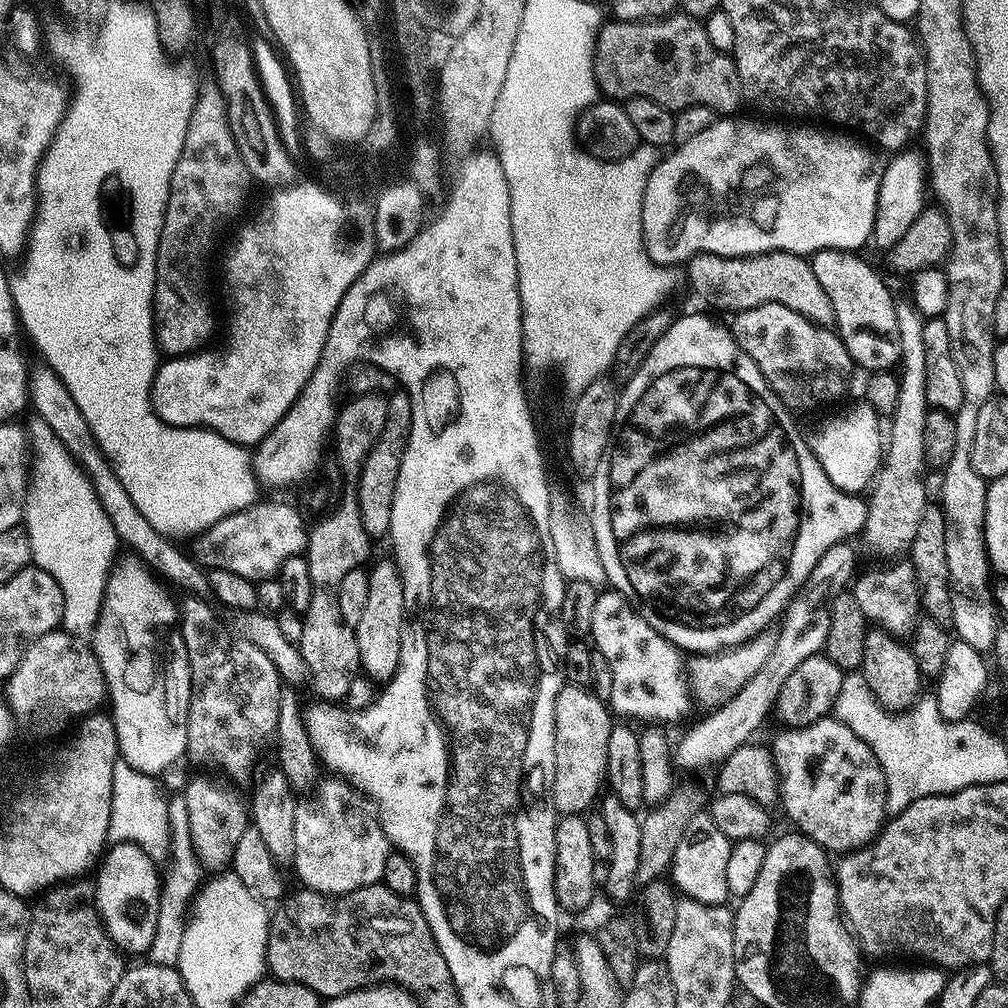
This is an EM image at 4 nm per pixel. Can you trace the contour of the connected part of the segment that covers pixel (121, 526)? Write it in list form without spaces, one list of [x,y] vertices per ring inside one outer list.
[[[47,366],[41,368],[33,367],[28,377],[28,398],[31,407],[36,407],[36,414],[44,424],[50,426],[50,430],[66,446],[66,450],[72,455],[73,460],[80,465],[88,474],[92,482],[92,489],[96,491],[96,497],[100,505],[106,510],[110,518],[112,528],[116,532],[117,541],[124,542],[129,540],[132,544],[137,544],[141,552],[160,570],[159,575],[165,581],[173,580],[180,588],[190,594],[203,593],[206,588],[206,582],[200,571],[186,556],[180,555],[179,543],[173,542],[169,537],[162,535],[157,528],[152,528],[150,522],[146,522],[144,515],[134,506],[134,502],[126,494],[122,482],[117,478],[116,472],[108,463],[105,455],[101,452],[96,440],[92,437],[90,426],[78,410],[74,398],[70,398],[70,392],[61,382],[58,373],[53,372]]]

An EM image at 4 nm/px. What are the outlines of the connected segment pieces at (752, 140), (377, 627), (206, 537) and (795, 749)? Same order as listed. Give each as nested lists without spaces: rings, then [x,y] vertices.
[[[732,114],[725,115],[723,118],[716,118],[716,121],[705,123],[704,129],[698,134],[694,134],[694,138],[683,141],[679,146],[673,147],[671,151],[667,153],[668,157],[661,159],[659,163],[655,165],[649,171],[648,185],[646,190],[642,193],[642,222],[640,227],[642,229],[642,244],[643,247],[648,249],[648,256],[656,264],[662,264],[665,266],[676,264],[679,260],[683,262],[691,261],[694,254],[713,254],[718,256],[755,256],[762,252],[770,252],[773,250],[779,250],[781,252],[797,252],[799,256],[807,257],[809,254],[815,254],[817,252],[823,252],[826,248],[839,248],[841,250],[860,250],[860,247],[868,240],[868,235],[873,235],[874,225],[876,222],[876,198],[878,196],[878,190],[880,189],[880,174],[881,169],[876,168],[876,156],[867,148],[864,144],[859,144],[854,140],[853,135],[845,134],[840,130],[832,130],[836,132],[819,132],[816,128],[783,128],[780,124],[763,124],[760,120],[735,120],[737,117]]]
[[[395,559],[380,560],[373,568],[367,569],[370,590],[366,597],[362,618],[354,625],[358,654],[363,671],[373,681],[387,682],[400,665],[402,650],[402,634],[404,633],[404,591],[400,570],[396,567]]]
[[[257,502],[240,512],[223,516],[214,526],[191,537],[191,559],[197,565],[205,564],[208,570],[227,568],[249,578],[275,577],[286,558],[301,555],[308,546],[309,525],[304,525],[301,509],[292,504]]]
[[[825,718],[823,720],[813,720],[805,723],[805,728],[801,726],[792,726],[788,732],[780,732],[776,736],[776,741],[770,744],[770,751],[776,757],[776,771],[780,782],[780,799],[779,803],[784,804],[784,812],[793,820],[793,825],[804,826],[800,824],[812,824],[810,835],[812,841],[821,844],[824,849],[832,854],[847,854],[857,848],[863,848],[865,844],[872,843],[880,834],[881,828],[886,823],[886,809],[888,806],[888,791],[886,790],[886,778],[882,766],[878,762],[878,758],[874,754],[874,750],[870,750],[870,746],[866,746],[866,742],[862,742],[862,738],[858,738],[858,734],[854,734],[854,730],[850,730],[840,720],[835,718]]]

